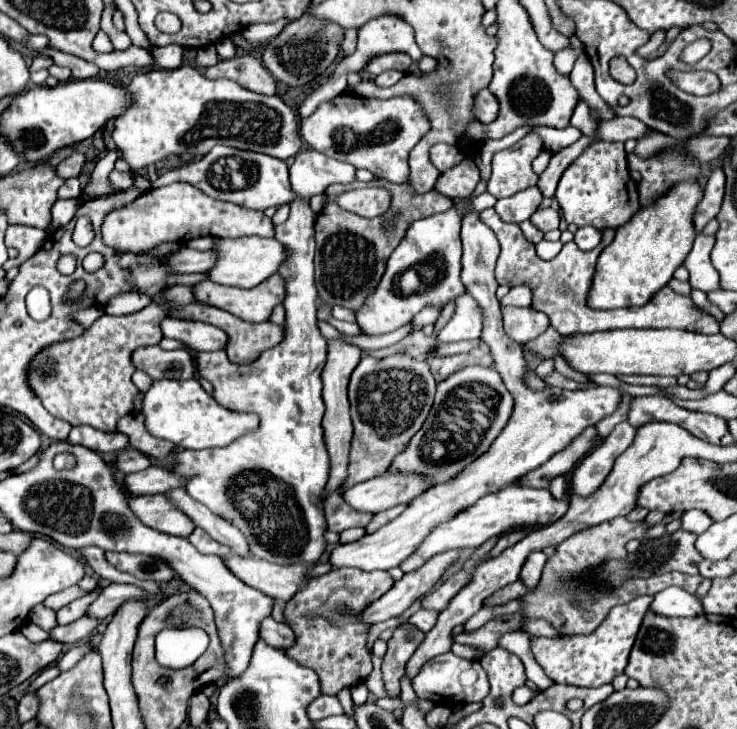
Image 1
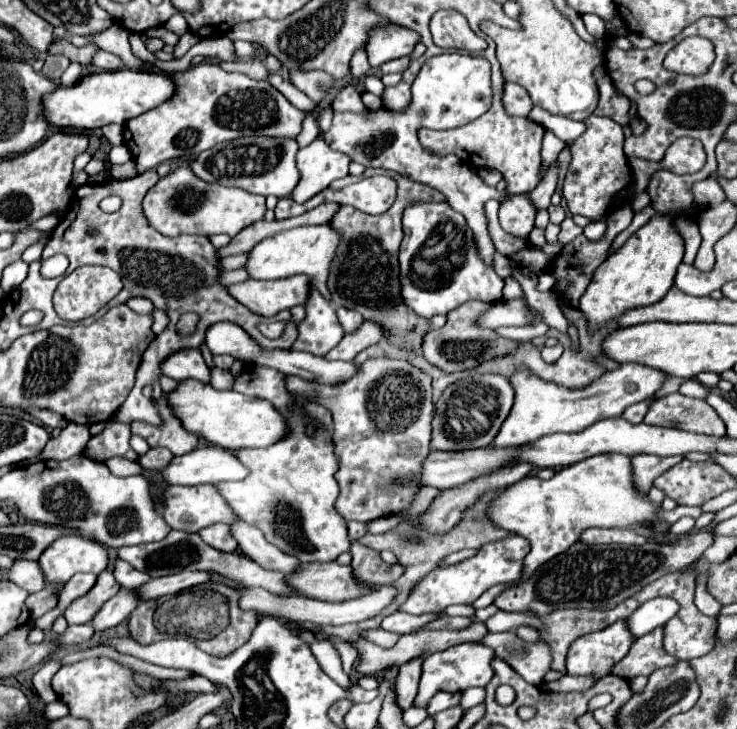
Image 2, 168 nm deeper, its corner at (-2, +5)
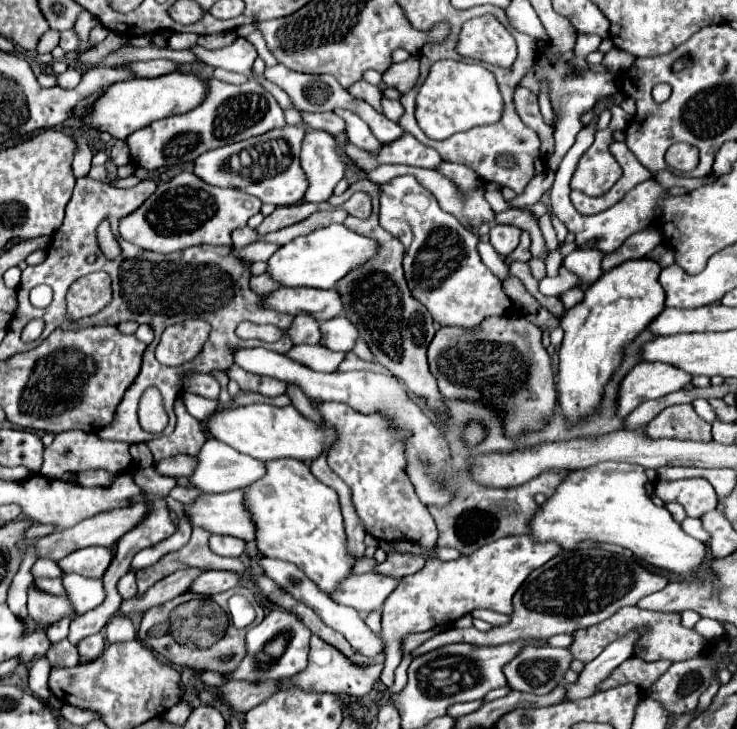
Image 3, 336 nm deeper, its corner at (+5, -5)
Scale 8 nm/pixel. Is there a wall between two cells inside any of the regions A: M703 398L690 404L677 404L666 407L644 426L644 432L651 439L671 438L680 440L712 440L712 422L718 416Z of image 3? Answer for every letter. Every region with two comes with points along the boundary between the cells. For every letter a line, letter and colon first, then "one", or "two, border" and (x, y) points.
A: two, border (690, 403), (692, 408), (711, 424)

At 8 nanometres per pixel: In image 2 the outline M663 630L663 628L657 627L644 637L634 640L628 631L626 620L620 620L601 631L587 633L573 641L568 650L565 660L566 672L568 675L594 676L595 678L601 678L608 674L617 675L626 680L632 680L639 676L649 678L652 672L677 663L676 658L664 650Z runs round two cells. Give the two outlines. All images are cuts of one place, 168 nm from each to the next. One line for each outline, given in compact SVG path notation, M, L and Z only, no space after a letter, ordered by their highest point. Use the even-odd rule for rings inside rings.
M626 620L587 633L573 641L565 660L566 672L573 676L601 678L611 674L612 666L624 658L634 638L628 631Z
M657 627L651 633L635 640L627 655L612 666L611 674L626 680L639 676L649 678L652 672L675 665L676 658L664 650L663 630L663 628Z

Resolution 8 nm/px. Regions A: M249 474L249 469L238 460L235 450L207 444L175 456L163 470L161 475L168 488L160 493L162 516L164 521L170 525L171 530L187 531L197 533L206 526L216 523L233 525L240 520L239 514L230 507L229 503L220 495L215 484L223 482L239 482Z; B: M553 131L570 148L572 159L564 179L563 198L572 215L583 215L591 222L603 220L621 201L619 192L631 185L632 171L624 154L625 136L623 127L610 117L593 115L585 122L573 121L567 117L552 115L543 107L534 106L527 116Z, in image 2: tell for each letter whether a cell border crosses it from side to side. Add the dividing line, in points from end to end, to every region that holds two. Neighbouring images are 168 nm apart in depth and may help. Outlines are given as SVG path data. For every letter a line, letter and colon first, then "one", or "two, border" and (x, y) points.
A: two, border (214, 484), (176, 484), (169, 486)
B: two, border (585, 121), (586, 127), (584, 132), (568, 145)

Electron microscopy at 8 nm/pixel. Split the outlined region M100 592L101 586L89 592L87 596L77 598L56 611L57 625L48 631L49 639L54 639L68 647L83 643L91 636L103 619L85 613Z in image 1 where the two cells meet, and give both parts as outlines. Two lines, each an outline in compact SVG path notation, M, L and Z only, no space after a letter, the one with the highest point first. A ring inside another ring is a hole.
M101 586L89 592L87 596L77 598L70 602L70 604L67 604L67 606L63 606L60 610L56 611L57 625L70 625L71 622L85 616L86 609L89 609L89 605L100 592Z
M91 615L82 616L70 625L56 625L48 631L49 639L64 644L66 647L83 643L96 630L103 619L97 619Z

